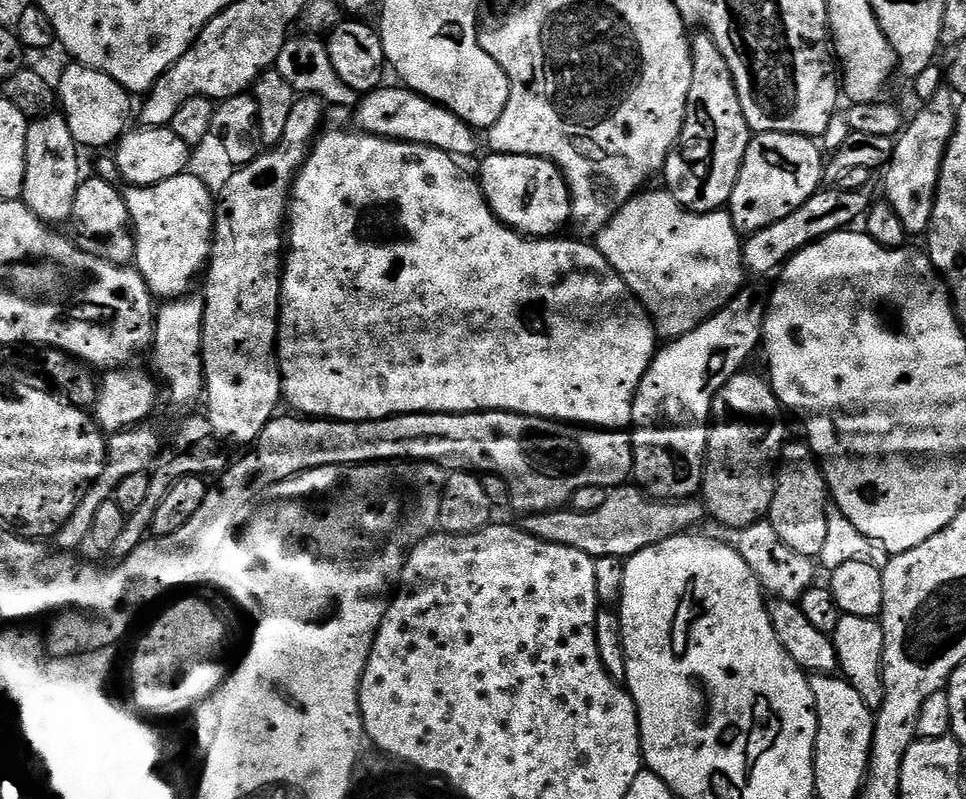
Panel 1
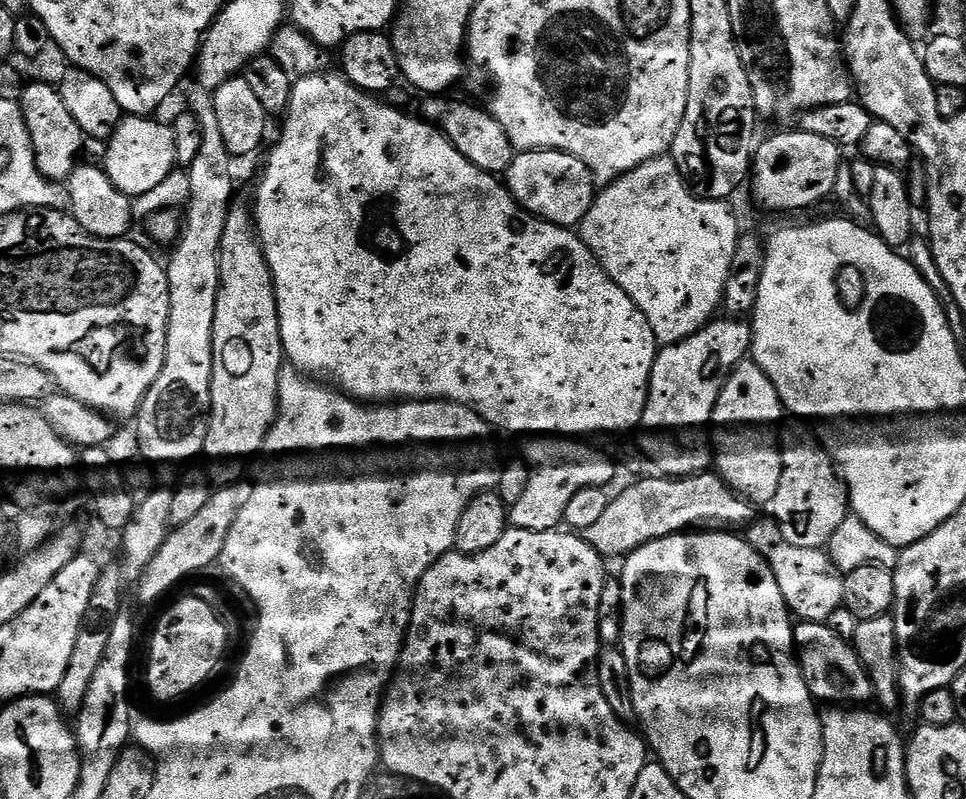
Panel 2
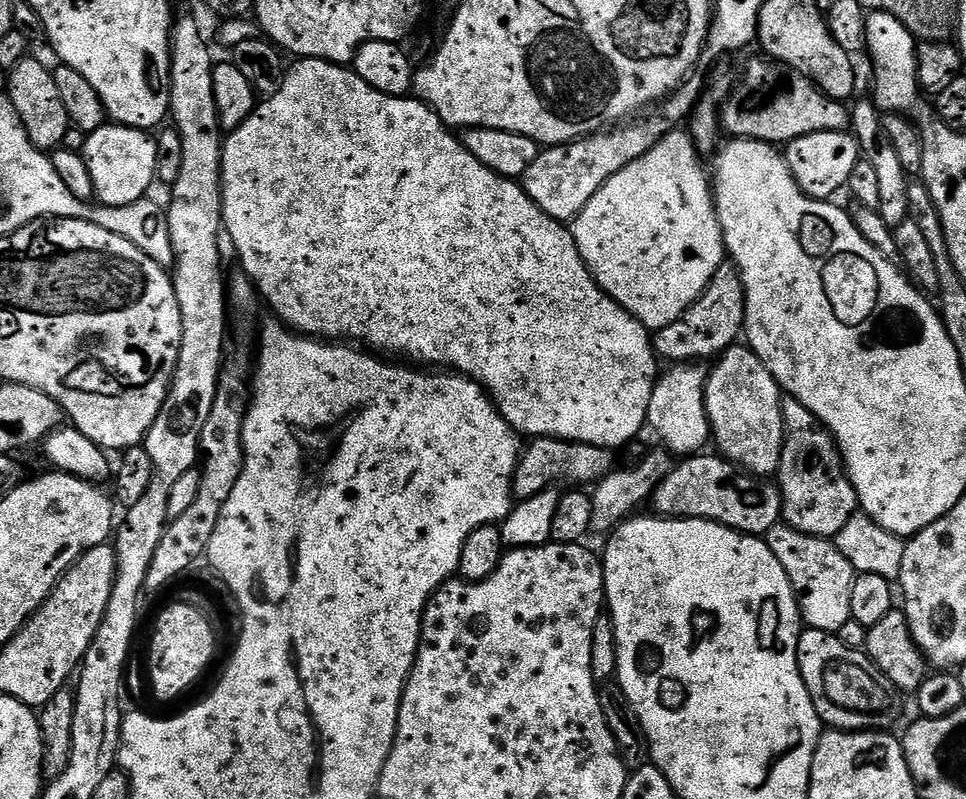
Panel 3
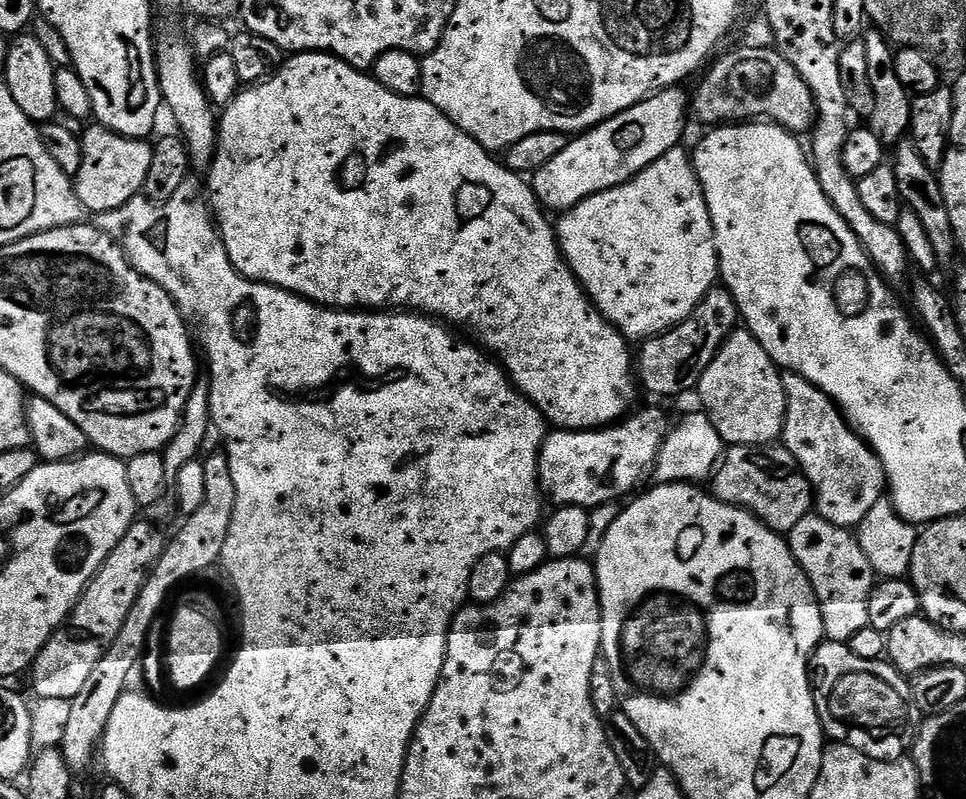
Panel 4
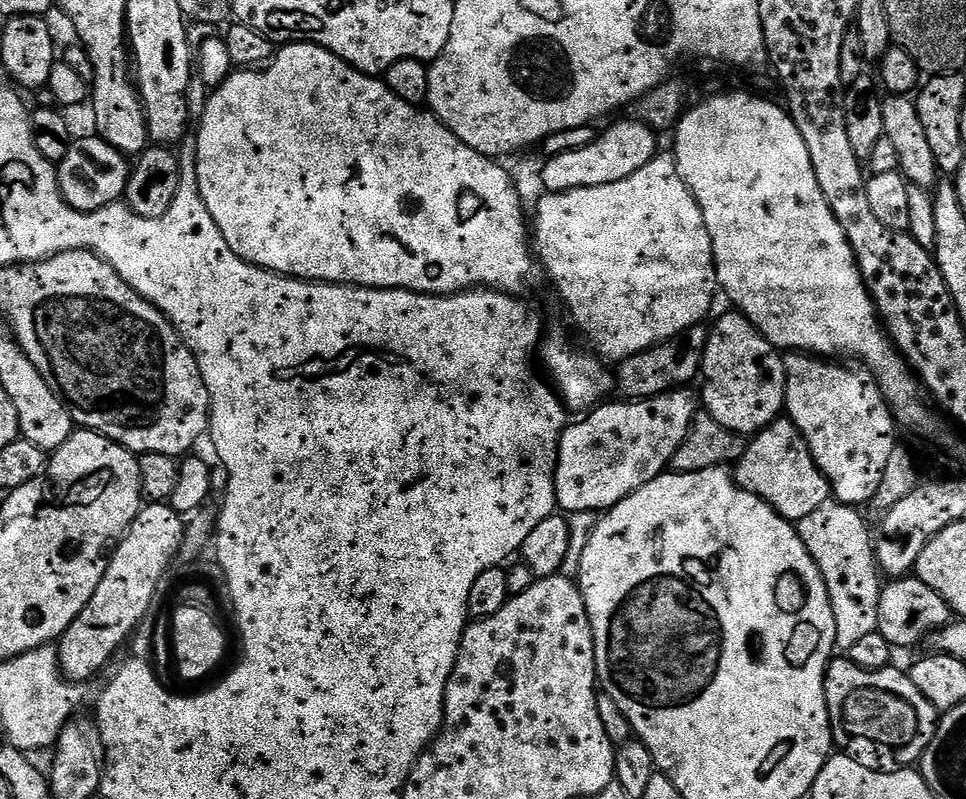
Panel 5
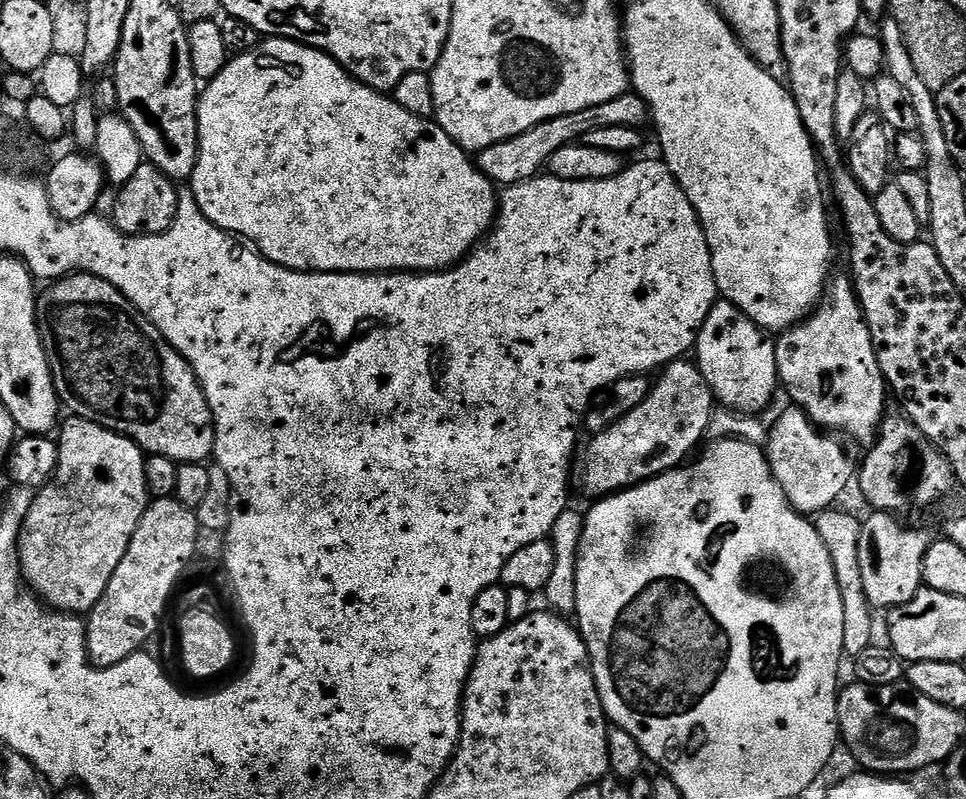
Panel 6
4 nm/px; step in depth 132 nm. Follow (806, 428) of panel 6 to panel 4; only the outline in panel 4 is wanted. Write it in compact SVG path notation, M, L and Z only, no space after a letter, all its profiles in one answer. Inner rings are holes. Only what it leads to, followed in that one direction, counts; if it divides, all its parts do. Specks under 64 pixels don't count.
M779 443L767 446L738 444L729 447L710 476L711 495L723 504L745 508L773 532L786 534L814 508L812 484L801 472L794 454Z

